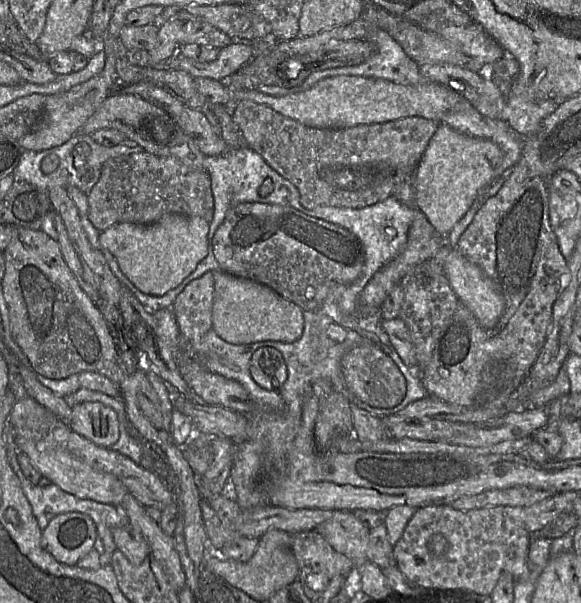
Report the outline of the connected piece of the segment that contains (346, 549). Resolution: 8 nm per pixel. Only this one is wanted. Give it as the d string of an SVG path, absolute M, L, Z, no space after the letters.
M336 511L337 512L331 519L319 524L315 528L315 530L331 545L334 550L349 557L353 561L356 569L358 569L366 560L373 562L381 569L384 569L385 567L388 567L395 563L393 555L393 546L391 545L388 539L387 527L384 522L384 516L383 522L381 524L369 529L359 520L359 518L355 515L353 511Z

